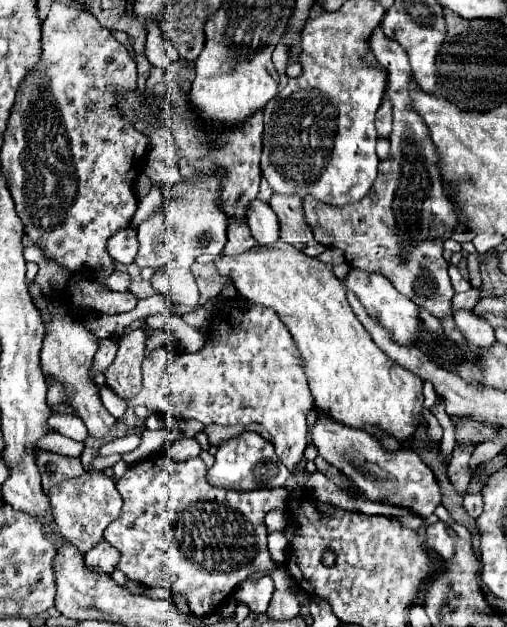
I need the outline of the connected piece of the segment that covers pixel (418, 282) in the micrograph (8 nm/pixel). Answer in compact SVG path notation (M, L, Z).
M375 26L373 28L373 32L371 32L371 38L369 38L369 42L371 42L371 50L373 50L373 54L377 56L377 60L387 68L387 72L389 72L389 90L387 90L387 94L389 94L389 98L391 98L391 102L393 102L393 132L391 132L391 136L389 136L389 140L391 140L391 156L389 156L389 160L387 162L381 162L381 164L387 164L387 166L379 166L379 176L377 176L377 182L373 184L373 190L369 190L369 194L361 200L361 202L357 202L357 204L353 204L353 206L343 206L343 208L337 208L337 206L325 206L325 204L321 204L321 202L317 202L315 198L303 198L303 210L305 210L305 216L307 216L307 222L309 222L309 226L313 228L313 234L315 234L315 240L319 242L319 244L323 244L323 246L327 246L327 248L339 248L339 250L343 250L345 252L345 258L347 258L347 262L349 262L349 266L353 266L353 268L361 268L361 270L367 270L367 272L373 272L373 270L377 270L377 272L381 272L381 274L385 274L385 278L389 278L389 282L403 294L403 296L407 296L409 300L413 300L419 308L423 308L423 310L427 310L429 314L433 314L435 318L447 318L447 316L451 316L453 314L453 306L451 306L451 300L453 300L453 294L455 294L455 290L453 290L453 286L451 286L451 280L449 280L449 274L447 274L447 260L443 258L443 242L447 240L447 238L451 238L451 232L453 232L453 228L455 228L455 224L457 224L457 212L455 212L455 208L451 206L451 202L447 200L447 196L445 196L445 192L443 192L443 182L441 182L441 176L439 176L439 170L437 170L437 152L433 150L433 142L429 142L429 134L427 134L427 130L425 130L425 124L421 122L421 118L409 108L409 104L411 104L411 100L409 100L409 78L411 78L411 66L409 66L409 60L407 60L407 54L405 54L405 50L403 50L403 46L399 44L399 42L395 42L395 40L391 40L391 38L387 38L385 34L383 34L383 30L381 30L381 26Z

